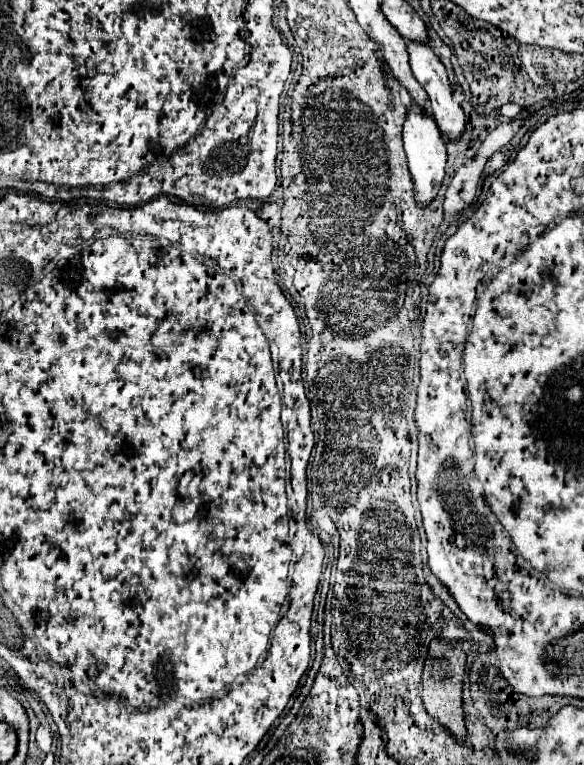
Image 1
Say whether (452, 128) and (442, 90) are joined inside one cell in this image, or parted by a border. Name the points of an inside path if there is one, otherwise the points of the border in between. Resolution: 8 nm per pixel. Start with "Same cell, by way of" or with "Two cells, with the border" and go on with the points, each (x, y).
Same cell, by way of (450, 109)

